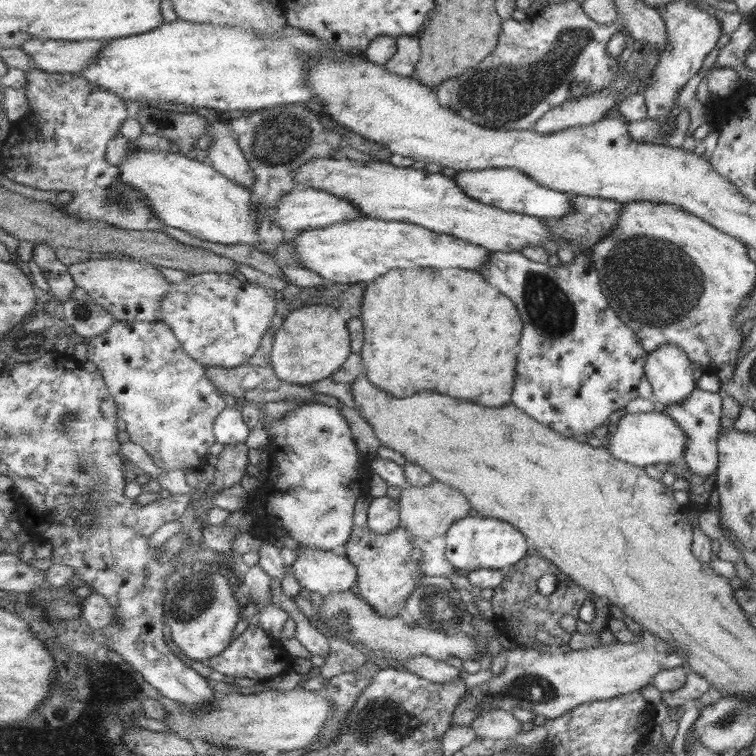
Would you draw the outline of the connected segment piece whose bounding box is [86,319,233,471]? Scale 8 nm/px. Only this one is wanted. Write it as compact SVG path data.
M117 319L107 332L89 339L87 342L87 350L86 357L91 363L94 363L96 369L103 374L109 393L112 394L113 399L116 401L117 407L119 408L119 418L126 423L126 432L129 435L129 441L140 445L147 454L149 454L152 462L160 469L184 471L187 467L200 468L205 464L206 459L209 457L211 446L217 442L217 437L215 437L217 418L221 416L221 412L225 409L233 407L233 401L213 385L213 381L209 380L209 376L207 376L207 366L189 356L189 353L185 351L181 341L175 336L173 329L168 324L158 322L157 320L151 322L127 322L126 320Z

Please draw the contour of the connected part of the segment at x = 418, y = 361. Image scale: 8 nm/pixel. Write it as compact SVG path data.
M416 267L409 270L393 270L387 275L380 276L374 281L368 281L365 289L365 296L362 302L362 319L364 326L364 347L362 351L363 361L367 365L366 376L373 385L377 384L379 388L393 392L397 398L413 396L421 390L437 390L447 396L457 396L465 400L473 400L483 406L509 406L513 402L513 392L516 387L515 378L517 378L517 356L521 352L519 348L523 334L524 320L521 318L517 305L505 296L498 287L493 286L479 271L465 270L464 268L430 268Z

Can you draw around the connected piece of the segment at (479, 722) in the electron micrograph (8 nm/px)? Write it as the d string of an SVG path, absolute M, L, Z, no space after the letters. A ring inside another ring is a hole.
M495 709L479 714L471 725L479 737L510 739L523 731L521 723L511 711Z

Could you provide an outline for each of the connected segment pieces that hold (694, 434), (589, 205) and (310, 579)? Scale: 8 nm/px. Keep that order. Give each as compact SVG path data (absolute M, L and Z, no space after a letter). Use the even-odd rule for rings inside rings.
M695 388L689 394L688 399L681 400L679 404L657 407L659 412L673 419L677 423L677 427L685 433L687 442L682 452L682 458L685 460L688 470L698 474L699 477L707 478L712 472L720 471L716 459L716 441L720 428L721 400L722 396L718 393Z
M581 193L569 194L572 200L572 211L561 218L545 218L544 221L550 232L560 238L566 238L570 248L576 252L580 247L594 247L605 235L617 226L624 203L606 199L605 197L583 196Z
M294 546L297 558L292 574L307 590L318 592L323 598L351 590L358 581L353 561L340 551L326 551L313 547Z

